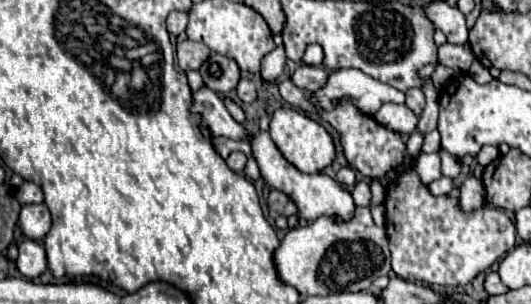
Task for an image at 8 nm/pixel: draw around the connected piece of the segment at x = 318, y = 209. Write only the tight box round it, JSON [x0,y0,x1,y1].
[251,132,355,222]

